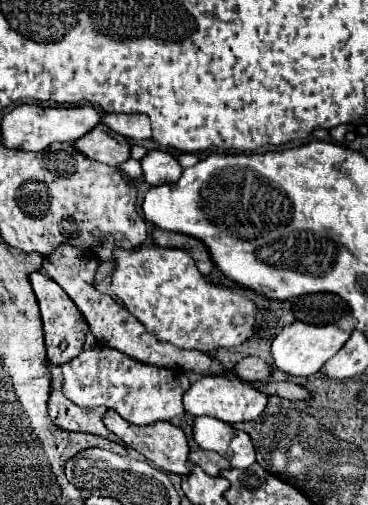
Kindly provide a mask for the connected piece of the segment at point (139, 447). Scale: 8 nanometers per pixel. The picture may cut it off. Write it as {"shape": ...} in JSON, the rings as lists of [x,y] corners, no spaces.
{"shape":[[[109,410],[105,416],[103,416],[103,422],[105,426],[117,434],[125,446],[137,450],[139,454],[143,454],[147,460],[151,460],[157,468],[165,470],[165,472],[173,472],[173,474],[187,474],[189,468],[187,468],[187,454],[189,454],[189,446],[187,446],[187,438],[185,438],[185,432],[177,426],[173,426],[171,422],[155,422],[155,424],[149,424],[149,426],[133,426],[129,424],[127,420],[123,420],[117,412]]]}

